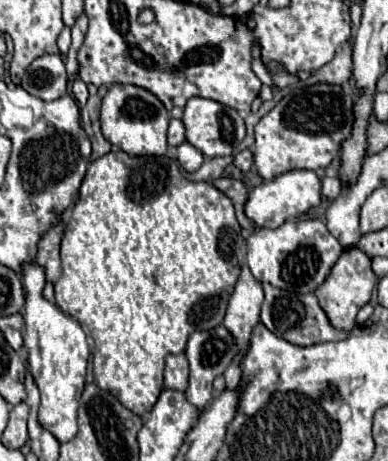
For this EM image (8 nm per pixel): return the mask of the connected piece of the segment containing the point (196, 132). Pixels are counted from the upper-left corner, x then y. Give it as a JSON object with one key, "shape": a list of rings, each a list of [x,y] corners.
{"shape":[[[191,98],[183,110],[181,120],[187,130],[187,142],[205,156],[231,156],[245,138],[245,122],[239,112],[209,98]]]}

